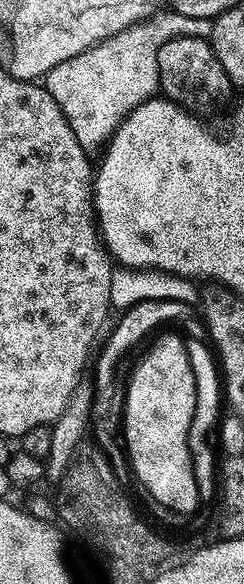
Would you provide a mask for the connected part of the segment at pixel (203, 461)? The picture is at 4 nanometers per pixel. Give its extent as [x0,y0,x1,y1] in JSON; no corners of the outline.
[186,338,223,499]

